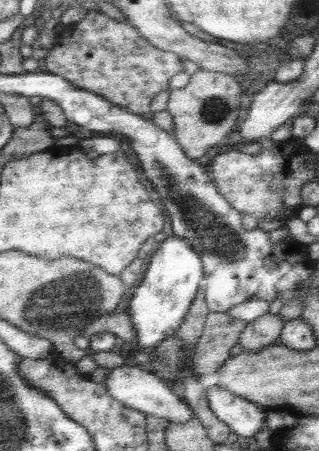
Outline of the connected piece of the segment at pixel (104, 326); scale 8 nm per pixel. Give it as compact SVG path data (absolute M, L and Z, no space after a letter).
M128 309L117 313L109 313L107 316L101 316L95 320L95 322L85 326L81 331L81 336L93 336L97 333L111 333L111 335L117 337L118 342L130 343L137 332L135 332L135 326L129 318Z

